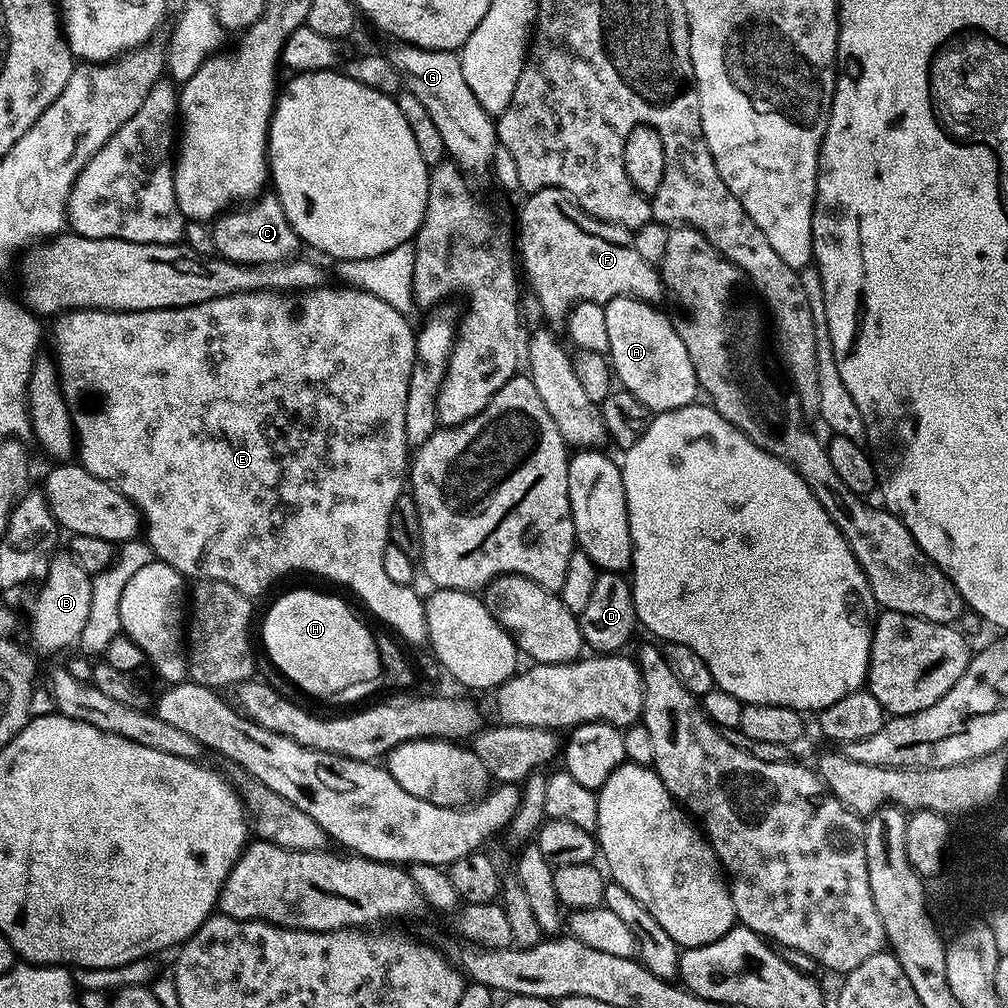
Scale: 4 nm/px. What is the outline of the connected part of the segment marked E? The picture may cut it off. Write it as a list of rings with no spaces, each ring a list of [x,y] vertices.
[[[321,286],[321,287],[318,287],[318,288],[311,288],[311,289],[310,289],[310,290],[309,290],[309,292],[305,292],[305,293],[303,293],[303,295],[301,295],[301,296],[299,296],[299,295],[296,295],[296,294],[285,294],[285,293],[282,293],[282,292],[239,292],[239,293],[238,293],[238,294],[234,294],[234,295],[233,295],[233,296],[219,296],[219,297],[218,297],[218,298],[214,298],[214,299],[213,299],[213,300],[211,300],[211,301],[210,301],[210,302],[202,302],[202,303],[201,303],[201,304],[192,304],[192,305],[190,305],[190,307],[188,307],[188,308],[159,308],[159,309],[158,309],[158,310],[146,310],[146,311],[145,311],[145,312],[103,312],[103,310],[101,310],[101,308],[81,308],[81,309],[79,309],[79,310],[69,310],[69,311],[67,311],[67,312],[65,312],[65,313],[63,313],[63,314],[60,314],[60,315],[57,315],[57,316],[56,316],[56,317],[55,317],[55,320],[54,320],[54,323],[56,323],[56,325],[54,325],[54,326],[53,326],[53,328],[52,328],[52,344],[53,344],[53,346],[54,346],[54,347],[56,347],[56,356],[55,356],[55,355],[54,355],[54,360],[55,360],[55,363],[56,363],[56,364],[57,364],[57,365],[58,365],[58,369],[59,369],[59,379],[60,379],[60,389],[61,389],[61,391],[62,391],[62,392],[63,392],[63,393],[64,393],[64,400],[65,400],[65,401],[66,401],[66,402],[67,402],[67,403],[68,403],[68,408],[69,408],[69,410],[70,410],[70,412],[71,412],[71,414],[72,414],[72,427],[73,427],[73,428],[74,428],[74,429],[75,429],[75,439],[76,439],[76,440],[77,440],[77,441],[78,441],[78,460],[79,460],[79,463],[81,463],[81,464],[83,464],[83,465],[84,465],[84,468],[85,468],[85,469],[86,469],[86,470],[90,470],[90,474],[94,474],[94,475],[95,475],[95,476],[97,476],[97,477],[98,477],[98,478],[102,478],[102,479],[103,479],[103,480],[108,480],[108,481],[110,481],[110,482],[111,482],[111,483],[112,483],[112,485],[113,485],[113,486],[114,486],[114,487],[116,487],[116,488],[117,488],[117,489],[118,489],[118,490],[119,490],[119,492],[121,492],[121,493],[122,493],[122,494],[126,494],[126,498],[127,498],[127,499],[128,499],[128,500],[133,500],[133,502],[134,502],[134,503],[135,503],[135,504],[136,504],[136,508],[137,508],[137,510],[138,510],[138,511],[140,511],[140,515],[141,515],[141,517],[142,517],[142,532],[143,532],[143,535],[144,535],[144,536],[145,536],[145,537],[146,537],[146,539],[147,539],[147,542],[148,542],[148,544],[149,544],[149,546],[150,546],[150,547],[151,547],[151,548],[152,548],[152,555],[153,555],[153,557],[155,557],[155,559],[158,559],[158,560],[160,560],[160,561],[162,561],[162,563],[163,563],[163,564],[168,564],[168,565],[170,565],[170,567],[172,567],[172,568],[173,568],[173,569],[174,569],[174,570],[178,570],[178,571],[179,571],[179,572],[180,572],[180,575],[181,575],[181,576],[183,576],[183,577],[185,577],[185,578],[191,578],[191,576],[193,576],[193,578],[194,578],[194,579],[193,579],[193,581],[196,581],[196,582],[199,582],[199,581],[204,581],[204,580],[217,580],[217,581],[218,581],[218,582],[224,582],[224,583],[229,583],[229,584],[230,584],[230,586],[232,586],[232,587],[233,587],[233,588],[234,588],[234,589],[235,589],[235,590],[238,590],[238,591],[241,591],[241,592],[242,592],[242,594],[243,594],[243,595],[244,595],[244,596],[247,596],[247,597],[249,597],[249,598],[256,598],[256,595],[258,595],[258,594],[259,594],[259,592],[264,592],[264,591],[266,591],[266,590],[267,590],[267,588],[268,588],[268,587],[270,587],[270,586],[271,586],[271,584],[272,584],[272,583],[274,583],[274,582],[275,582],[275,580],[276,580],[276,579],[278,579],[278,578],[279,578],[279,576],[284,576],[284,575],[286,575],[286,574],[287,574],[287,572],[313,572],[313,574],[314,574],[314,575],[316,575],[316,576],[325,576],[325,578],[326,578],[326,579],[328,579],[328,580],[333,580],[333,582],[334,582],[334,583],[336,583],[336,584],[345,584],[345,586],[346,586],[346,587],[348,587],[348,588],[349,588],[349,590],[350,590],[350,591],[352,591],[352,592],[353,592],[353,594],[354,594],[354,595],[356,595],[356,596],[357,596],[357,598],[358,598],[358,599],[360,599],[360,600],[361,600],[361,602],[362,602],[362,603],[364,603],[364,604],[365,604],[365,606],[366,606],[366,607],[368,607],[368,608],[369,608],[369,610],[370,610],[370,611],[372,611],[372,612],[373,612],[373,614],[374,614],[374,615],[376,615],[376,616],[377,616],[377,618],[378,618],[378,619],[380,619],[380,620],[381,620],[381,622],[382,622],[382,623],[384,623],[384,624],[389,624],[389,626],[390,626],[390,627],[392,627],[392,628],[393,628],[393,630],[392,630],[392,629],[391,629],[391,631],[392,631],[392,632],[393,632],[393,633],[395,633],[395,635],[396,635],[396,636],[397,636],[397,637],[399,637],[399,639],[400,639],[400,640],[401,640],[401,641],[404,641],[404,640],[409,640],[409,642],[410,642],[410,643],[412,643],[412,644],[422,644],[422,646],[424,646],[424,645],[427,645],[427,644],[428,644],[428,627],[427,627],[427,626],[426,626],[426,614],[425,614],[425,613],[424,613],[424,605],[425,605],[425,601],[424,601],[424,600],[423,600],[423,599],[422,599],[422,596],[421,596],[421,600],[420,600],[420,596],[419,596],[419,594],[418,594],[418,593],[416,593],[416,592],[415,592],[415,590],[416,590],[416,588],[415,588],[415,587],[412,587],[412,586],[406,586],[406,585],[399,585],[399,584],[398,584],[398,583],[396,583],[396,582],[394,582],[394,581],[393,581],[393,579],[391,579],[391,578],[390,578],[390,577],[389,577],[389,575],[387,575],[387,574],[386,574],[386,571],[385,571],[385,563],[384,563],[384,562],[383,562],[383,554],[384,554],[384,553],[386,553],[386,548],[387,548],[387,546],[388,546],[388,544],[389,544],[389,543],[390,543],[390,541],[389,541],[389,536],[388,536],[388,523],[389,523],[389,522],[390,522],[390,514],[391,514],[391,508],[392,508],[392,507],[393,507],[393,506],[394,506],[394,504],[395,504],[395,500],[396,500],[396,499],[398,499],[398,498],[399,498],[399,496],[400,496],[400,494],[401,494],[401,493],[403,493],[403,492],[404,492],[404,491],[405,491],[405,488],[406,488],[406,473],[407,473],[407,472],[408,472],[408,471],[409,471],[409,468],[410,468],[410,445],[409,445],[409,442],[408,442],[408,439],[407,439],[407,438],[406,438],[406,398],[407,398],[407,397],[408,397],[408,391],[409,391],[409,390],[410,390],[410,374],[411,374],[411,373],[412,373],[412,367],[413,367],[413,366],[415,366],[415,365],[416,365],[416,363],[418,363],[418,361],[417,361],[417,358],[416,358],[416,332],[415,332],[415,331],[414,331],[414,328],[411,328],[411,326],[410,326],[410,325],[408,325],[408,323],[410,323],[410,320],[409,320],[409,317],[406,317],[406,316],[404,316],[404,315],[402,315],[402,313],[401,313],[401,312],[399,312],[399,311],[398,311],[398,310],[394,310],[394,306],[390,306],[390,305],[389,305],[389,304],[387,304],[387,303],[386,303],[386,302],[382,302],[382,298],[374,298],[374,294],[370,294],[370,293],[369,293],[369,292],[363,292],[363,291],[362,291],[362,290],[358,290],[358,289],[357,289],[357,288],[349,288],[349,287],[347,287],[347,286],[340,286],[340,287],[341,287],[341,288],[328,288],[328,287],[329,287],[329,286]]]

